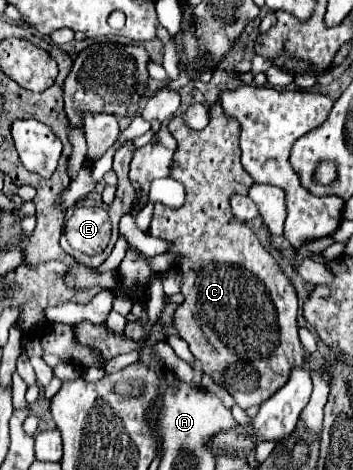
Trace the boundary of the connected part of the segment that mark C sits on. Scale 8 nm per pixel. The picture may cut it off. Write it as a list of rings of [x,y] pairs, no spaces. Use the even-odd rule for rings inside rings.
[[[215,103],[209,107],[209,125],[205,129],[195,131],[185,123],[181,115],[175,115],[169,121],[169,131],[179,143],[171,177],[185,185],[187,197],[183,207],[179,209],[169,209],[157,203],[149,233],[153,237],[169,241],[169,253],[177,255],[175,269],[181,275],[183,303],[175,309],[173,325],[179,337],[189,343],[189,349],[201,363],[203,371],[211,375],[215,383],[225,387],[241,409],[249,409],[255,405],[259,407],[273,393],[277,393],[277,389],[281,389],[285,381],[289,381],[293,367],[305,367],[309,361],[309,355],[297,335],[297,295],[291,281],[281,273],[275,259],[259,243],[253,229],[233,219],[231,215],[229,197],[233,195],[233,191],[249,189],[253,185],[253,179],[239,163],[241,149],[237,121],[227,119],[221,113],[219,103]]]

